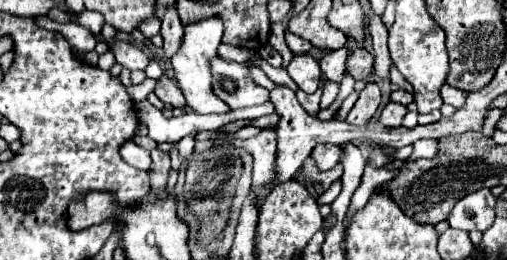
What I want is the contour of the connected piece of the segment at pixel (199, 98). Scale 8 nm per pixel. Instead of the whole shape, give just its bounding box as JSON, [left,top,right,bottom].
[172,18,230,114]

